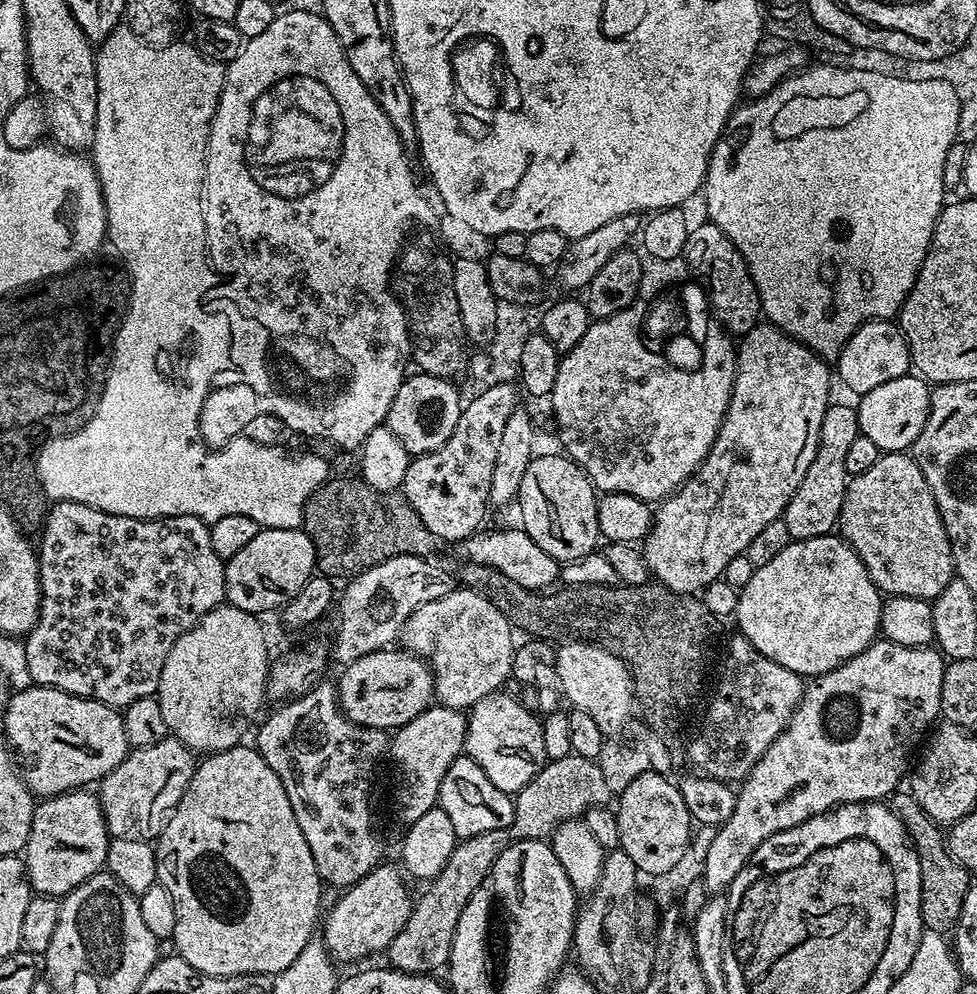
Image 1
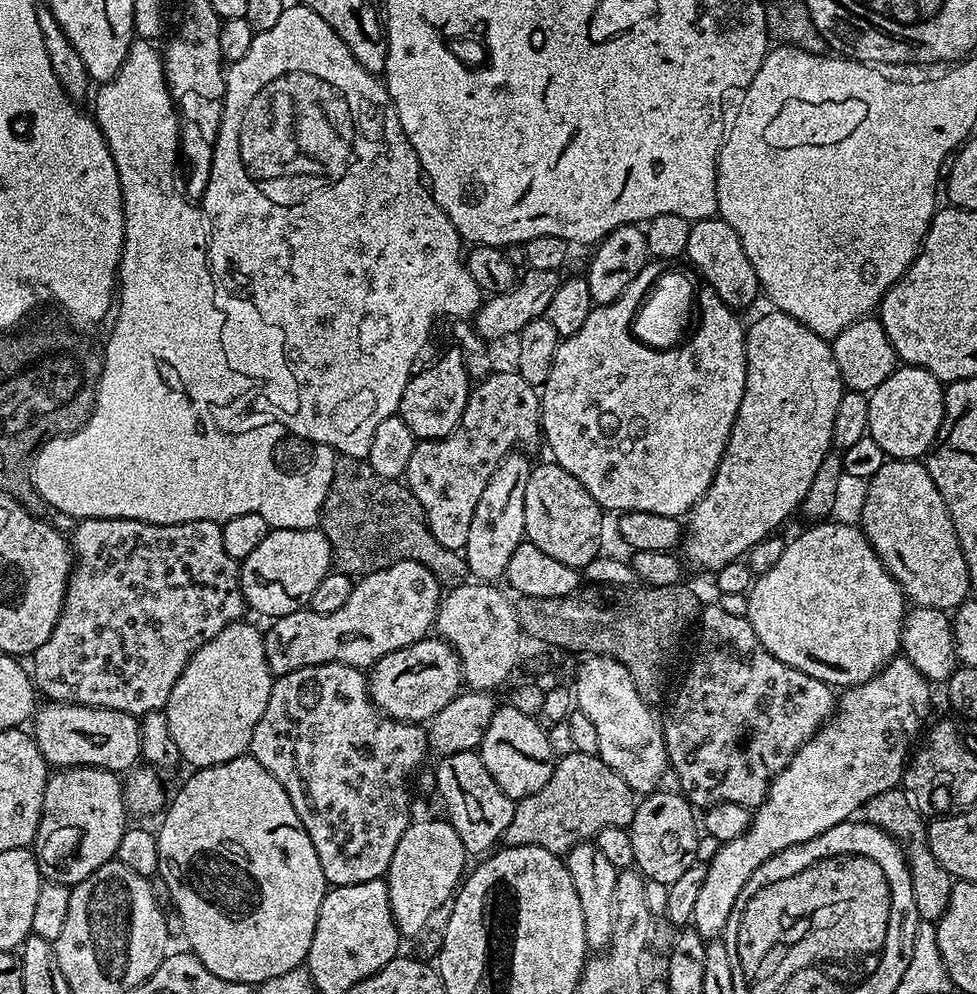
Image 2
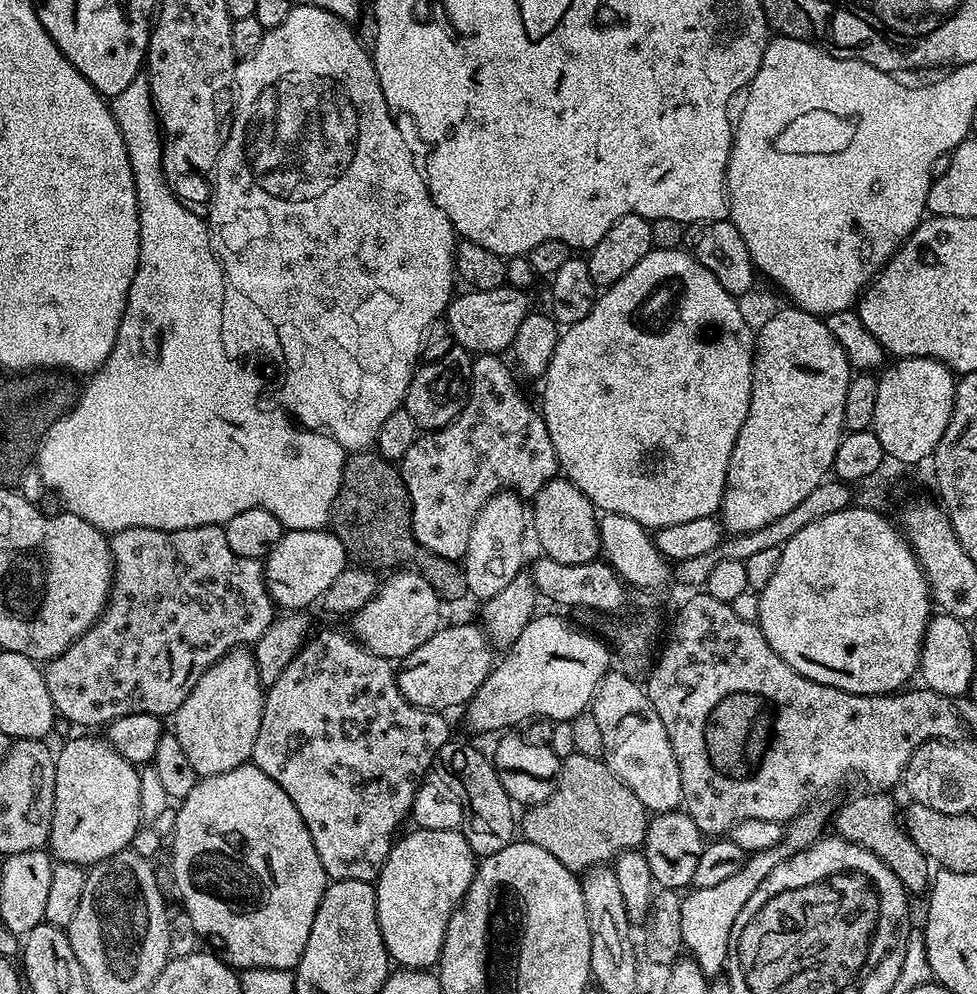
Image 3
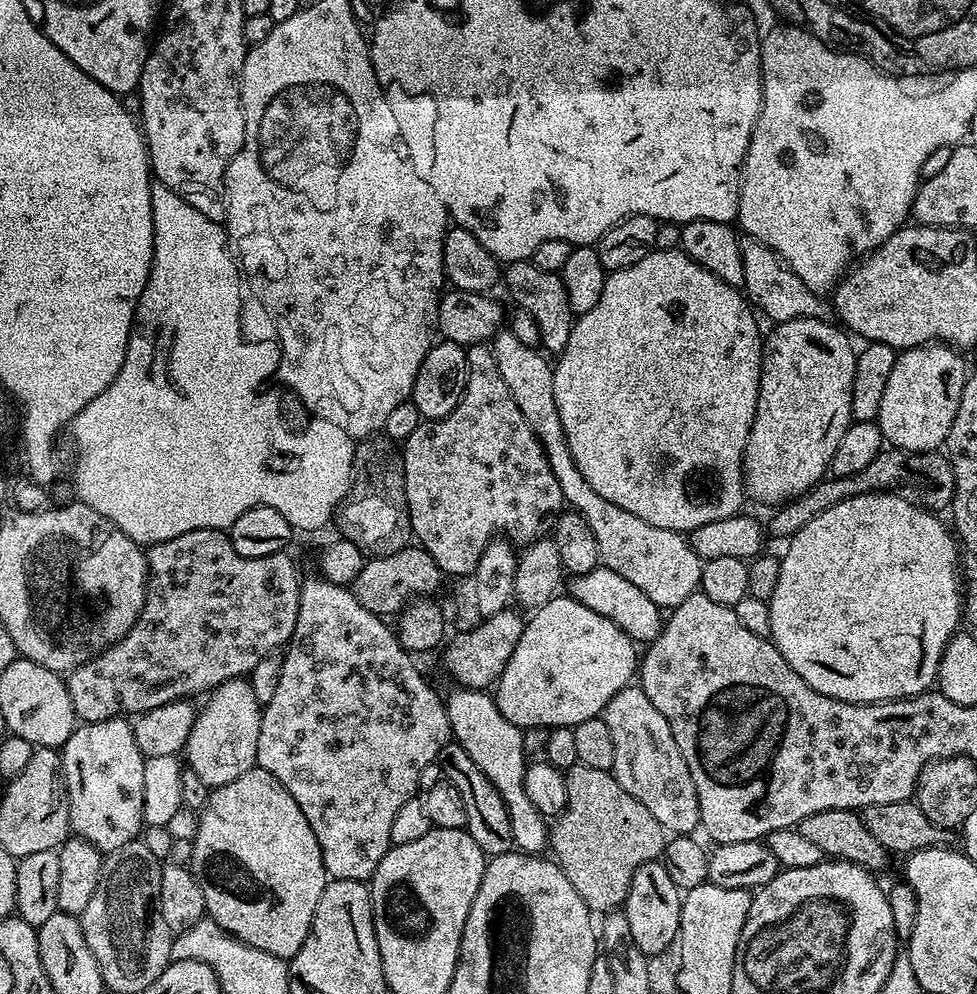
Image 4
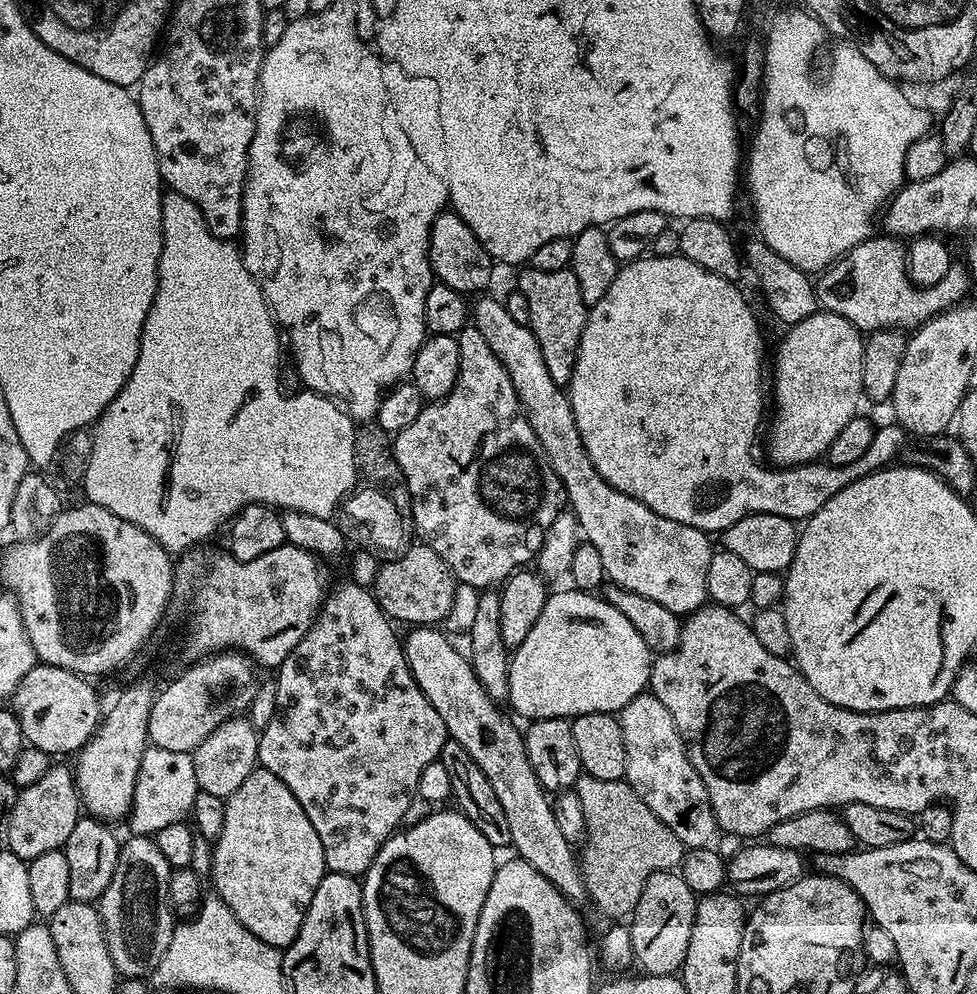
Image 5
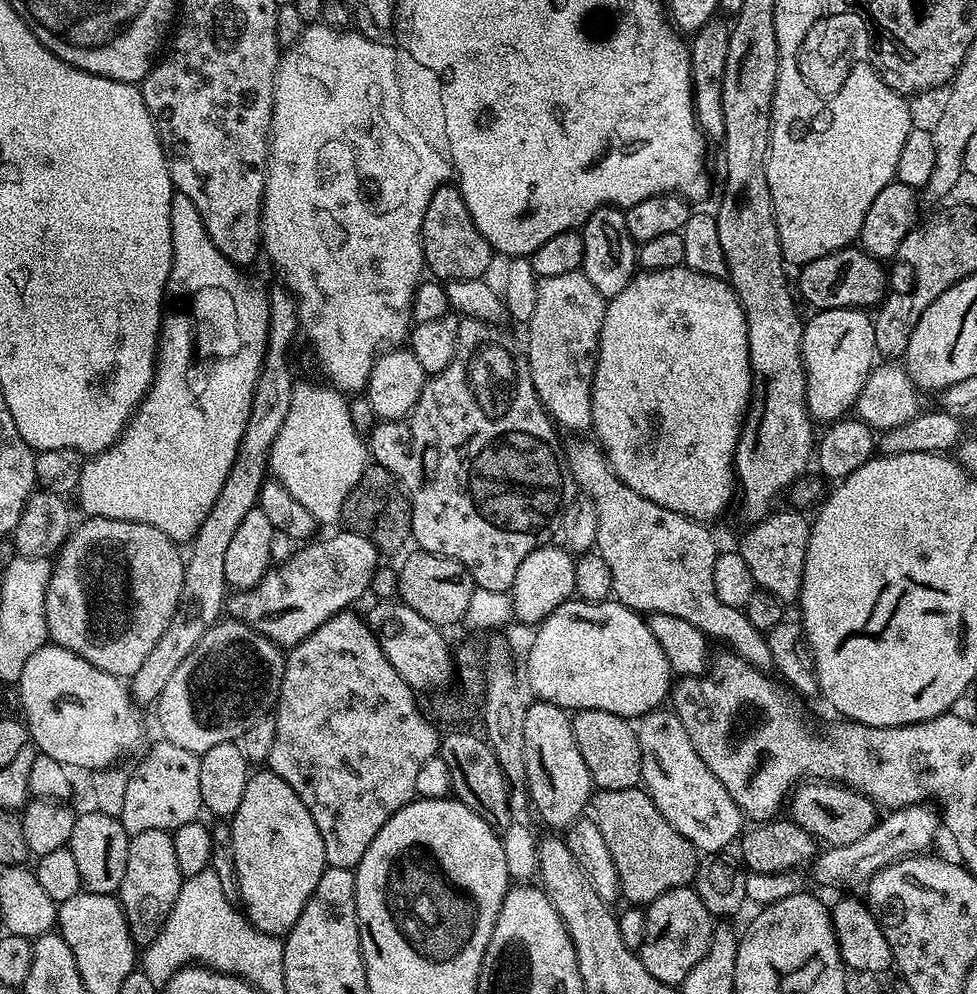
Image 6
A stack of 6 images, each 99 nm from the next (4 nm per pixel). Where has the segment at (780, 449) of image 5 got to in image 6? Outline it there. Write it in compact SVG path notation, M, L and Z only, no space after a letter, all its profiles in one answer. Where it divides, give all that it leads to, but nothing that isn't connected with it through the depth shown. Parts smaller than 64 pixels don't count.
M826 308L812 315L816 316L807 317L802 334L804 374L808 377L806 402L808 413L811 414L813 421L831 422L847 417L855 409L858 394L877 363L873 317L863 308Z

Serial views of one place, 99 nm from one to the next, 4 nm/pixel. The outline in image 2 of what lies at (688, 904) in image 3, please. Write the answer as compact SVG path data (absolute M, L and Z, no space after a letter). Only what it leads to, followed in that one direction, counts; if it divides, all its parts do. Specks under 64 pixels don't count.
M900 654L874 678L854 684L839 693L838 703L827 722L793 754L791 762L773 778L764 803L755 809L752 825L744 831L743 836L723 841L717 847L720 849L713 854L712 861L707 861L708 873L702 890L699 891L690 923L700 936L716 938L723 933L730 918L730 910L734 910L734 902L738 894L742 894L742 886L750 882L750 874L754 874L754 870L758 870L762 862L774 858L774 854L790 846L818 838L818 834L830 830L830 826L838 826L843 820L853 819L863 809L864 803L874 798L874 794L882 794L882 790L890 790L901 783L910 753L921 735L920 727L932 704L932 688L933 685L921 674L918 666L914 666Z

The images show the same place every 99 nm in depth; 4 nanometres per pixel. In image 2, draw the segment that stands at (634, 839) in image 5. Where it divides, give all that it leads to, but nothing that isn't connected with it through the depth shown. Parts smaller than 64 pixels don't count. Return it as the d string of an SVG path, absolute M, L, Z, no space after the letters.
M573 750L570 755L561 756L555 761L550 782L546 782L542 790L515 801L514 818L510 818L510 826L506 826L503 843L508 846L538 846L542 850L567 854L576 844L591 841L602 830L628 828L636 813L637 803L637 793L633 792L631 786L613 768L606 766L606 762L602 762L599 755L591 756Z

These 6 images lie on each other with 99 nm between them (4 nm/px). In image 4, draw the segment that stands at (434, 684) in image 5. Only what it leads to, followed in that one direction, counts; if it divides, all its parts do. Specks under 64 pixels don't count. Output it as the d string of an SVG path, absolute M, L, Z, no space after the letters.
M456 686L449 696L446 696L448 721L452 727L451 739L470 754L474 766L486 774L486 778L498 790L506 810L510 814L512 827L512 843L519 851L540 854L549 847L549 821L530 802L524 785L524 736L525 733L514 722L506 722L502 718L502 710L498 710L495 699L487 691L478 688Z

